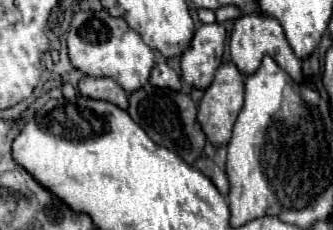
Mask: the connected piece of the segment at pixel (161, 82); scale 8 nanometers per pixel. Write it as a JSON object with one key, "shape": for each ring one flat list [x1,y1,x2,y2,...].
{"shape":[[165,62,157,64,151,72,151,84,159,88,171,88,171,90,181,90,181,78,179,74,169,68]]}

